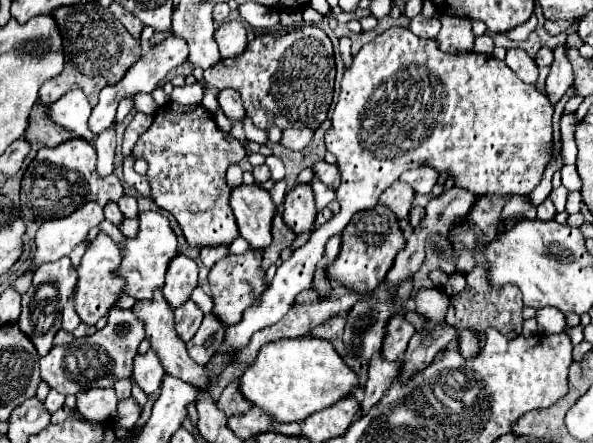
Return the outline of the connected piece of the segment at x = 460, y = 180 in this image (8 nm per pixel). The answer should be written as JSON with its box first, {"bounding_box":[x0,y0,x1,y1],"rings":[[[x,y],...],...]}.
{"bounding_box":[206,26,554,384],"rings":[[[402,26],[388,28],[372,42],[362,46],[362,50],[352,60],[352,68],[346,70],[342,76],[342,90],[332,114],[332,126],[326,132],[326,148],[336,156],[342,174],[342,184],[336,190],[340,212],[334,214],[318,230],[314,230],[310,240],[302,248],[296,248],[290,260],[278,266],[274,280],[260,298],[260,304],[248,308],[242,320],[226,330],[224,344],[206,364],[210,384],[214,384],[216,372],[220,368],[234,362],[234,354],[250,342],[250,336],[254,332],[276,324],[290,310],[294,298],[302,290],[312,286],[312,276],[318,262],[322,260],[326,242],[332,236],[342,234],[342,230],[356,212],[374,208],[380,194],[394,180],[398,180],[402,172],[418,168],[422,164],[430,164],[438,168],[438,172],[448,170],[450,176],[456,178],[456,186],[472,190],[476,196],[530,194],[542,180],[542,172],[548,162],[548,150],[552,146],[552,114],[554,108],[550,106],[550,100],[542,92],[538,92],[534,84],[524,84],[502,60],[496,60],[494,56],[476,52],[450,56],[438,50],[436,40],[418,38]]]}

